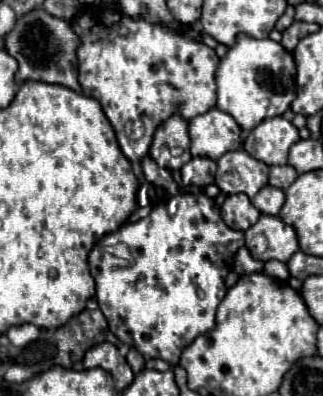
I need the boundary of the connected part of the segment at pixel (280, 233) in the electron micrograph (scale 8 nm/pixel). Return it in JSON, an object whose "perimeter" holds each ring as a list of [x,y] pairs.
{"perimeter":[[[261,215],[259,221],[245,231],[245,241],[251,241],[255,235],[265,235],[267,239],[267,251],[255,255],[261,261],[277,259],[281,263],[287,263],[299,251],[295,229],[291,225],[285,225],[279,217]]]}

